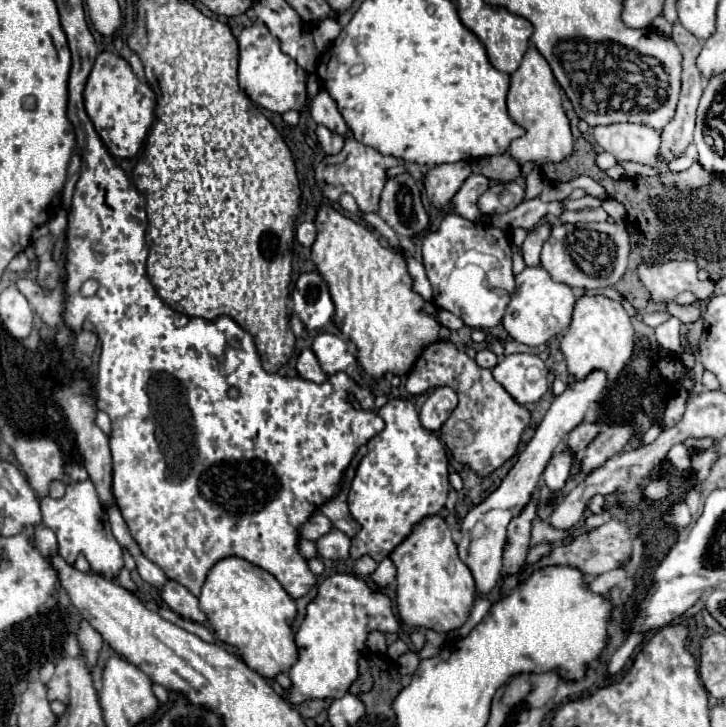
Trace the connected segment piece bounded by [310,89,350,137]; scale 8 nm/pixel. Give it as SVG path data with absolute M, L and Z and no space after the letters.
M324 89L310 103L310 117L318 125L324 125L326 129L330 129L330 131L334 131L334 133L338 133L342 137L350 135L350 129L348 129L346 121L342 119L342 115L338 113L338 107L336 107L334 99Z

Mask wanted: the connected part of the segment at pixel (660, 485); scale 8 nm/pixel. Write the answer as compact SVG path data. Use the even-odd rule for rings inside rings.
M648 479L646 487L644 487L644 497L646 499L652 499L652 501L660 501L660 499L666 499L670 495L670 489L668 489L668 483L664 479Z

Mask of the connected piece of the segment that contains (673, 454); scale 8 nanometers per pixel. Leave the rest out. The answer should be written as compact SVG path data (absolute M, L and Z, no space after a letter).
M674 445L674 449L668 453L668 461L680 471L690 469L690 451L684 445Z

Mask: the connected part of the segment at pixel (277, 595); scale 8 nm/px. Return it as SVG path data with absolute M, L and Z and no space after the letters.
M224 557L220 559L210 571L202 585L200 593L200 609L206 613L208 621L214 627L214 635L222 639L224 643L236 645L240 651L242 661L258 671L262 677L276 677L282 671L288 671L290 665L298 659L298 647L294 643L292 635L292 621L296 617L296 603L294 599L282 589L282 585L276 581L274 575L268 571L256 567L250 561L244 561L240 557Z

